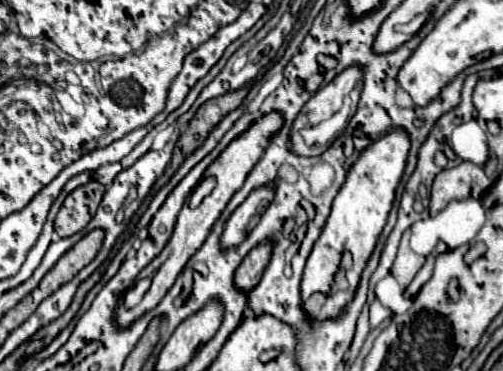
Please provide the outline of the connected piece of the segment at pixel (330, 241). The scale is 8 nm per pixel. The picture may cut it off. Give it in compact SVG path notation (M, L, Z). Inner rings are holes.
M394 127L386 135L382 135L374 143L370 143L360 153L356 163L348 169L346 181L340 187L338 195L334 197L332 213L330 213L318 241L314 243L314 249L308 257L304 277L302 277L302 299L304 301L312 293L328 295L316 319L338 317L342 307L352 299L352 295L358 287L358 281L360 281L360 273L374 251L374 245L378 241L382 227L386 225L386 219L388 219L388 213L392 209L392 201L396 195L396 187L398 187L400 177L402 177L404 167L406 167L408 151L410 151L410 135L402 127ZM344 251L350 251L354 255L354 265L350 271L346 271L348 289L330 293L330 287L334 283L336 271L340 269L340 259L342 259Z

